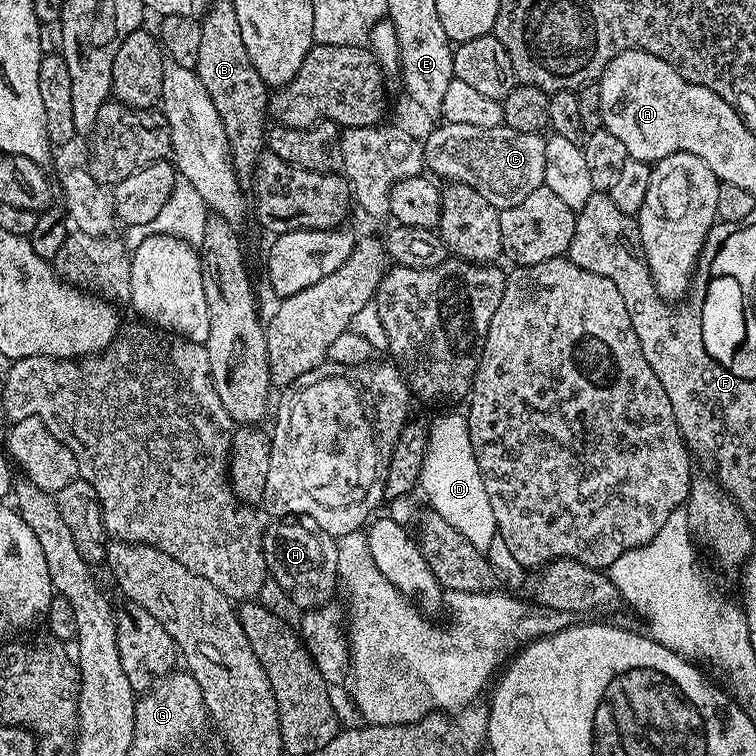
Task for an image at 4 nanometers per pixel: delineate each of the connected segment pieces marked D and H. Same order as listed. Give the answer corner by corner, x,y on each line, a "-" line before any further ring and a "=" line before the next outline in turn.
467,415
444,416
431,429
427,429
428,449
424,455
421,477
428,480
428,496
432,499
431,507
454,530
462,534
462,538
470,541
474,547
488,550
498,540
494,510
490,510
490,494
486,494
484,479
474,454
474,446
470,442
=
285,516
276,518
271,521
272,525
263,529
264,534
264,557
266,558
266,566
268,567
268,575
276,584
300,607
300,610
311,610
313,608
322,608
325,604
333,599
332,595
337,595
338,583
336,575
336,567
338,566
338,550
336,549
337,537
326,534
326,530
322,530
322,526
318,526
318,522
314,522
314,518
306,518
305,516

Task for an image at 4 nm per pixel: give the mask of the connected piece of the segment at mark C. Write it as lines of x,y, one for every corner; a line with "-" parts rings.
447,122
441,125
423,141
424,163
433,177
478,190
497,210
518,206
522,198
544,187
548,142
540,132
522,133
507,126
483,128

